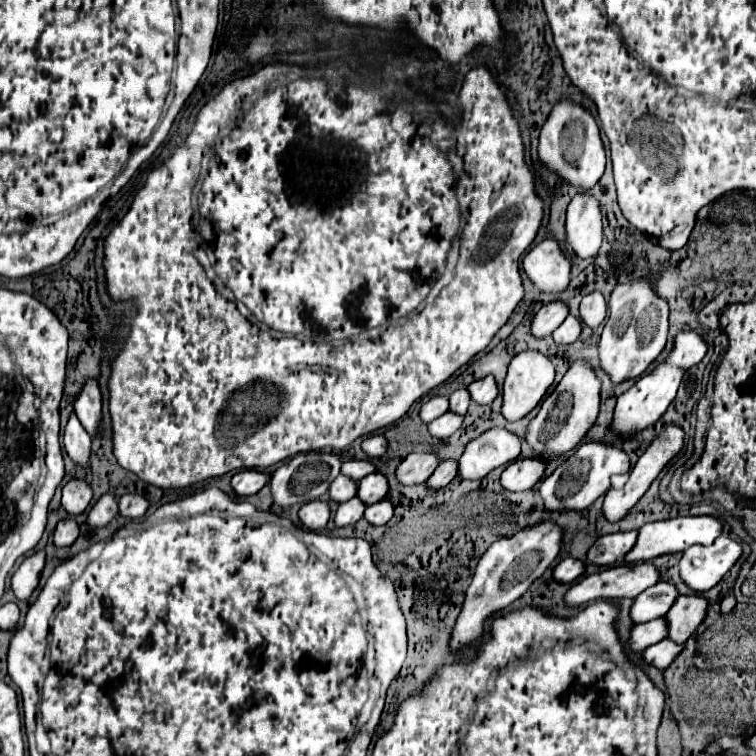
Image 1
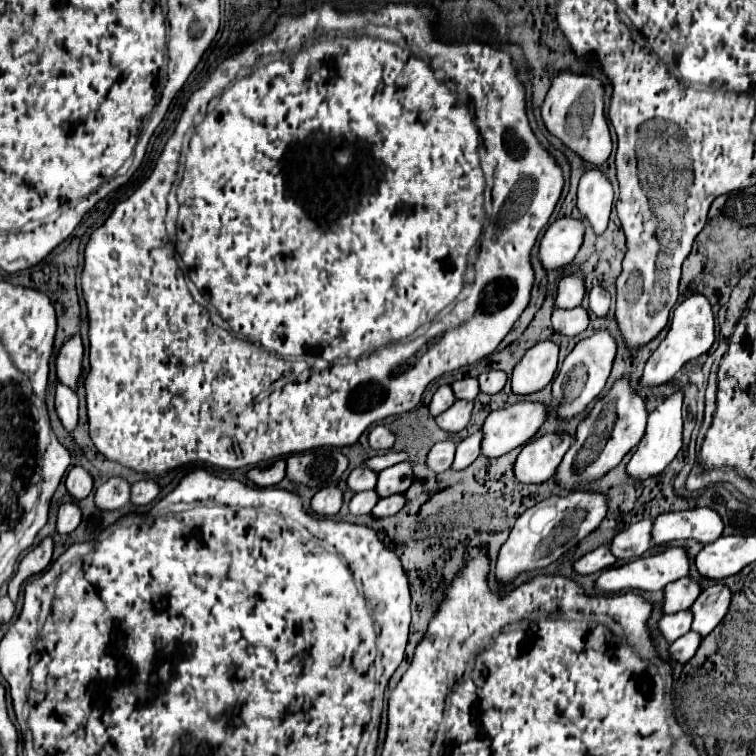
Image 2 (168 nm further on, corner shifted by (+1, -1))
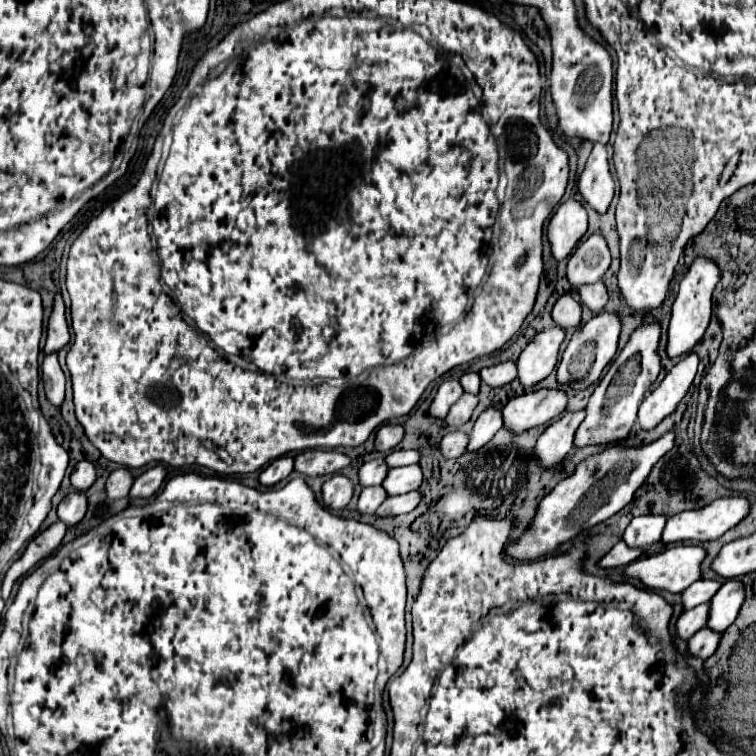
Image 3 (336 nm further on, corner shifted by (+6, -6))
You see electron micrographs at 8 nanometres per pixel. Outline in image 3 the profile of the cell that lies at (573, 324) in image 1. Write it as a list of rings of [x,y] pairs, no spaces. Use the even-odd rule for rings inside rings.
[[[567,293],[553,305],[551,317],[561,329],[577,329],[581,325],[581,303],[571,293]]]

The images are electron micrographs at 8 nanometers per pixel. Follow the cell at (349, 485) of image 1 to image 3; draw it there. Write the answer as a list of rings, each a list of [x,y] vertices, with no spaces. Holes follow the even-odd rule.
[[[383,457],[375,459],[375,461],[369,461],[369,463],[363,463],[361,469],[359,469],[359,485],[361,487],[369,487],[369,485],[381,485],[385,475],[387,475],[389,467],[385,465]]]

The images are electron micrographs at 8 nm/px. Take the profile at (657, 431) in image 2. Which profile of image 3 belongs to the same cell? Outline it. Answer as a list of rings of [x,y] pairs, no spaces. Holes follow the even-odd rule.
[[[695,353],[685,355],[673,369],[667,373],[663,383],[641,403],[639,407],[639,425],[645,431],[655,429],[665,417],[669,417],[681,399],[687,395],[689,385],[695,379],[699,357]]]

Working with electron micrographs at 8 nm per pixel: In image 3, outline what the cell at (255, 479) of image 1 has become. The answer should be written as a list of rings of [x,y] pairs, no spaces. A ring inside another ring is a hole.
[[[281,457],[281,459],[275,459],[267,469],[261,471],[259,475],[259,483],[261,485],[267,485],[267,487],[273,487],[275,483],[287,479],[293,471],[293,457]]]

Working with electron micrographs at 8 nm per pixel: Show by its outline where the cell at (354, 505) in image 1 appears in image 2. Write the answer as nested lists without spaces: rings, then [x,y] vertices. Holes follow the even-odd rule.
[[[366,490],[366,492],[358,492],[354,494],[354,498],[350,500],[350,514],[352,516],[360,516],[360,514],[370,514],[370,510],[378,504],[378,494],[376,490]]]

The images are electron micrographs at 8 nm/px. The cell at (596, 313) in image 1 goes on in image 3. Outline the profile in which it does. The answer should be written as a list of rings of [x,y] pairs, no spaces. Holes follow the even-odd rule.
[[[601,281],[589,285],[589,287],[579,287],[577,289],[579,299],[583,305],[587,305],[593,313],[601,313],[603,307],[607,305],[607,289]]]

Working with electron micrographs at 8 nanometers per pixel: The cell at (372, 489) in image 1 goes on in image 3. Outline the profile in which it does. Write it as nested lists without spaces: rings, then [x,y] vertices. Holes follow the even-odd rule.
[[[407,465],[407,467],[395,467],[389,469],[389,475],[383,481],[383,489],[387,495],[401,495],[419,489],[423,481],[419,465]]]

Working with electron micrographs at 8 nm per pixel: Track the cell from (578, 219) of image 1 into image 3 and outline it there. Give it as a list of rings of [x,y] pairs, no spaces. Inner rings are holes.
[[[601,143],[593,145],[585,169],[577,181],[577,189],[585,199],[585,203],[589,203],[597,213],[605,213],[609,209],[615,191],[615,181],[609,171],[605,145]]]

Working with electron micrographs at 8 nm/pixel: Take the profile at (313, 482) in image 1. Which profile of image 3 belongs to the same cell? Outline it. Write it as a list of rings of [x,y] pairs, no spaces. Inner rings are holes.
[[[313,449],[313,451],[301,451],[299,455],[295,455],[295,471],[309,477],[333,475],[347,465],[349,465],[349,457],[337,451]]]

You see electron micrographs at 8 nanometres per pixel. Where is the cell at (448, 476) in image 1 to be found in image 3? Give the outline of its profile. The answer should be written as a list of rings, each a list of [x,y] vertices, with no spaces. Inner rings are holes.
[[[491,407],[487,411],[483,411],[479,415],[471,435],[469,435],[467,451],[473,453],[473,451],[479,451],[481,447],[485,447],[501,427],[503,427],[503,423],[501,423],[501,413],[499,411],[491,409]]]

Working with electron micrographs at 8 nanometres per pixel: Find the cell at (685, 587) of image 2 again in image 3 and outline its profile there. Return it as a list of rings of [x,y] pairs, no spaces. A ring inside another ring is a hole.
[[[695,581],[681,593],[683,609],[691,609],[701,603],[707,603],[713,597],[713,593],[717,593],[719,585],[721,583],[717,583],[717,581]]]

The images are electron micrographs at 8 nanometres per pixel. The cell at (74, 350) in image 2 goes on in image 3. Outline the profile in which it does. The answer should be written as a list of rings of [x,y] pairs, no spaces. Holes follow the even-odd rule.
[[[61,295],[55,297],[55,305],[53,305],[53,313],[49,319],[49,327],[47,327],[47,343],[45,343],[45,355],[51,353],[59,353],[63,347],[67,347],[71,341],[69,335],[69,327],[65,321],[65,305]]]

